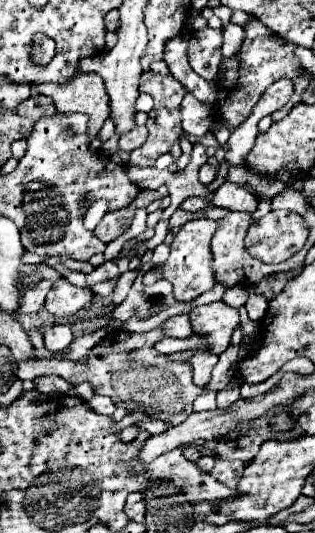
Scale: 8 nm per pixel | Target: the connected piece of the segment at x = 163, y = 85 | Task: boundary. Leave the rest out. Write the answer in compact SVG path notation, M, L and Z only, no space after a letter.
M153 74L151 80L147 80L147 82L141 84L141 92L151 94L153 100L155 100L155 106L153 106L153 110L149 112L149 120L147 120L149 138L147 138L147 142L145 142L141 148L137 148L137 150L131 152L129 164L133 164L133 166L153 166L155 160L157 160L161 154L169 152L169 148L171 148L171 146L181 138L181 134L183 134L183 128L181 128L181 100L183 100L183 96L185 96L187 90L185 90L177 80L173 80L173 76Z

